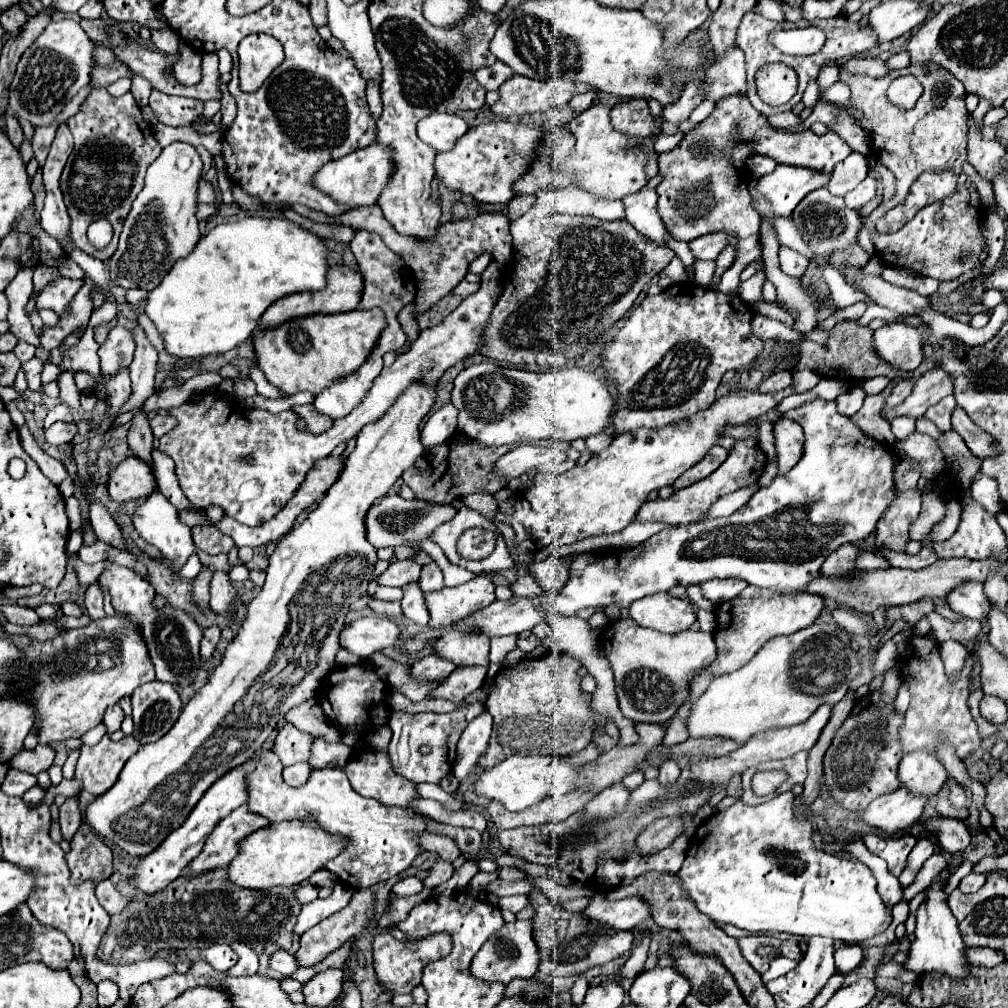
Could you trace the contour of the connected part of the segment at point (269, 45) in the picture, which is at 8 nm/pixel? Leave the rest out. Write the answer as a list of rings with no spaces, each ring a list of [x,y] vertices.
[[[250,34],[238,46],[240,56],[240,88],[244,92],[258,90],[274,68],[280,66],[282,44],[268,34]]]

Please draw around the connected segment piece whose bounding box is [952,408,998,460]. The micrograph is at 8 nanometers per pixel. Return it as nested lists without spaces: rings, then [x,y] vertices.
[[[954,408],[952,412],[952,430],[956,430],[964,438],[966,446],[978,460],[986,460],[998,454],[996,440],[988,432],[978,428],[962,408]]]

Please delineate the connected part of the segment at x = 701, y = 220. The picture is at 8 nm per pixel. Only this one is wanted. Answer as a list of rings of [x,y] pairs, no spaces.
[[[734,95],[728,96],[728,100],[716,102],[714,112],[688,132],[672,152],[658,156],[660,174],[664,176],[658,184],[658,214],[668,232],[676,240],[684,242],[718,230],[728,230],[738,238],[738,260],[718,282],[718,290],[724,294],[736,294],[740,286],[740,272],[762,256],[762,216],[752,208],[752,198],[748,190],[744,190],[748,184],[744,162],[754,152],[770,156],[778,164],[806,166],[830,174],[832,168],[852,152],[852,148],[834,132],[824,136],[816,136],[812,130],[784,134],[784,131],[773,128],[747,97]]]

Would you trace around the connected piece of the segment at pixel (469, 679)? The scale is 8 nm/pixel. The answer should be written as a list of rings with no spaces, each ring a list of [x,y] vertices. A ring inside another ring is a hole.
[[[468,666],[468,668],[456,668],[442,686],[438,686],[432,696],[434,698],[446,698],[452,702],[464,700],[468,694],[476,692],[486,678],[484,666]]]

